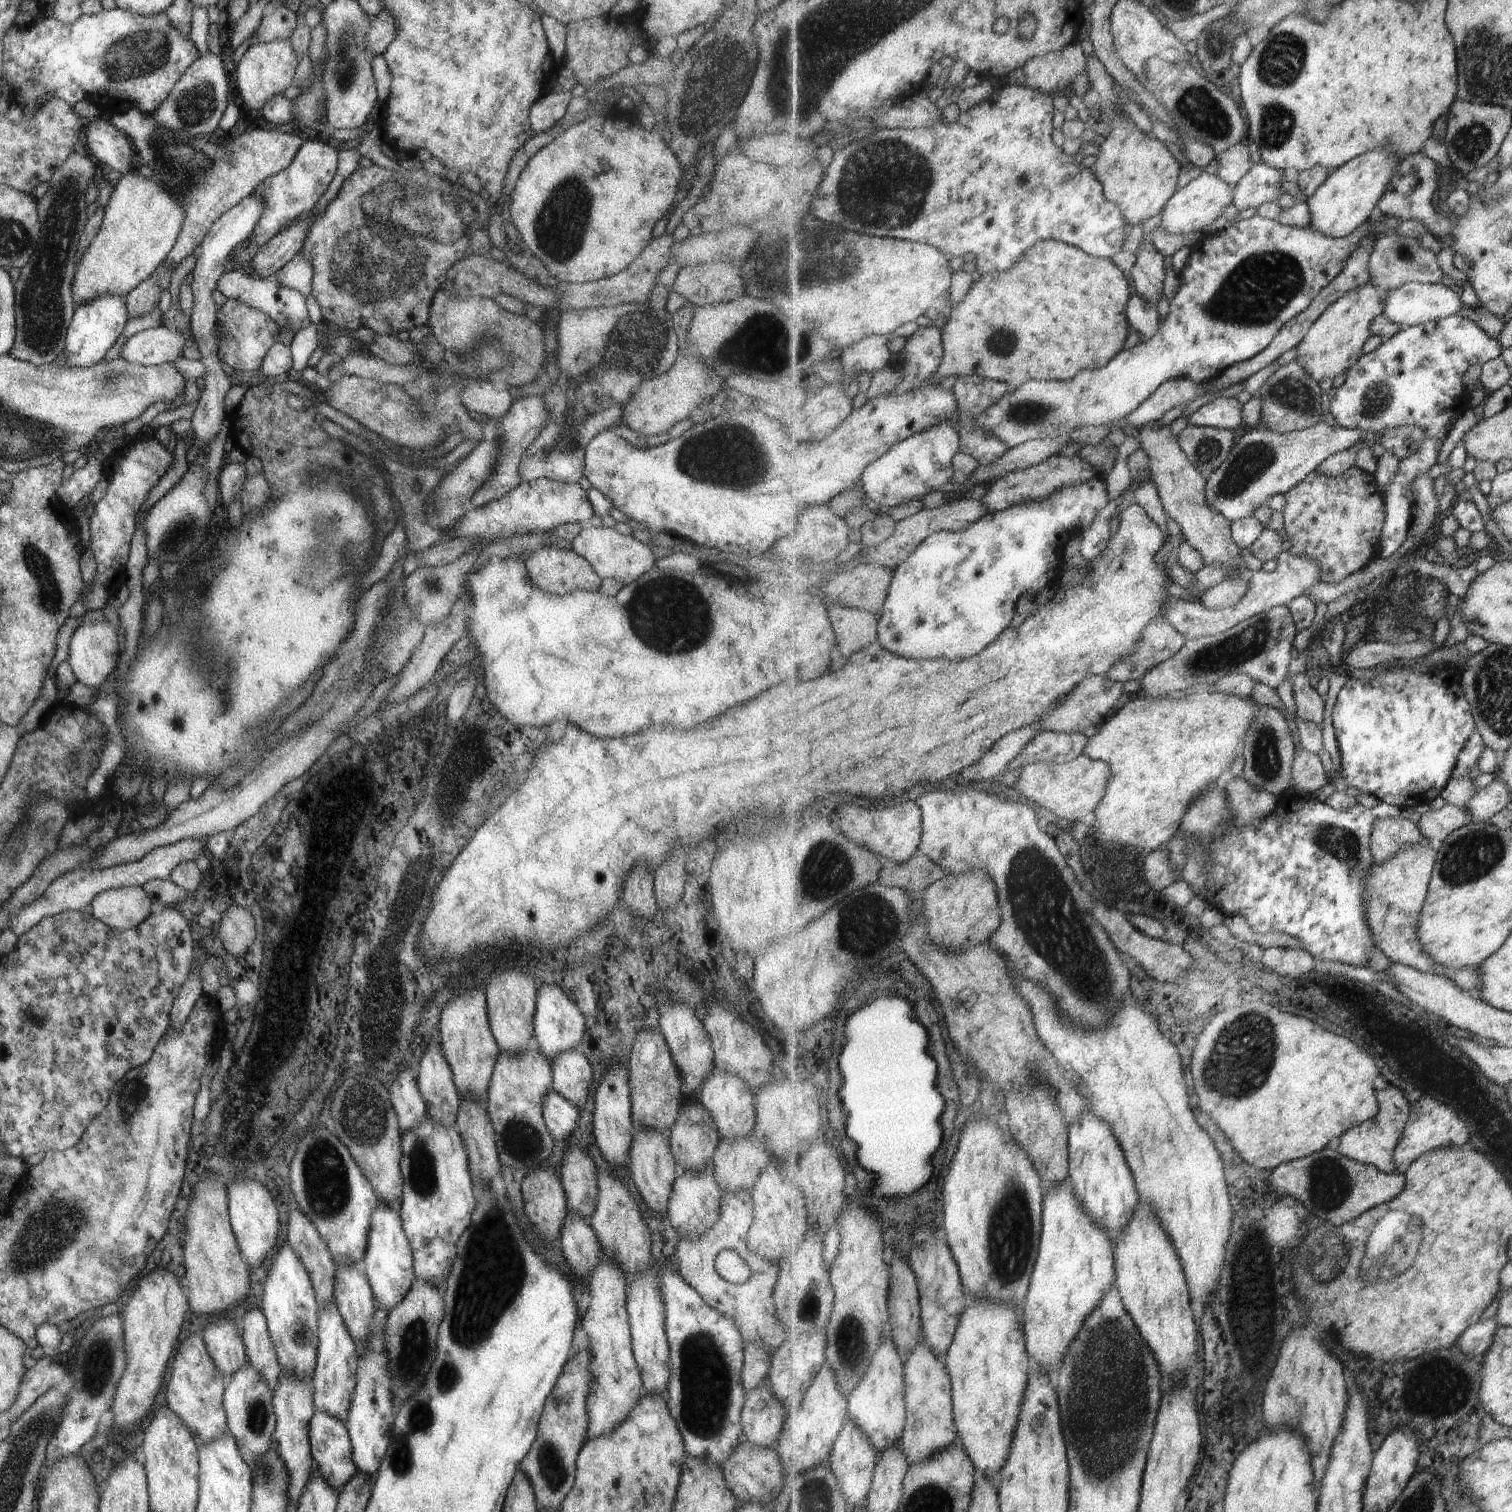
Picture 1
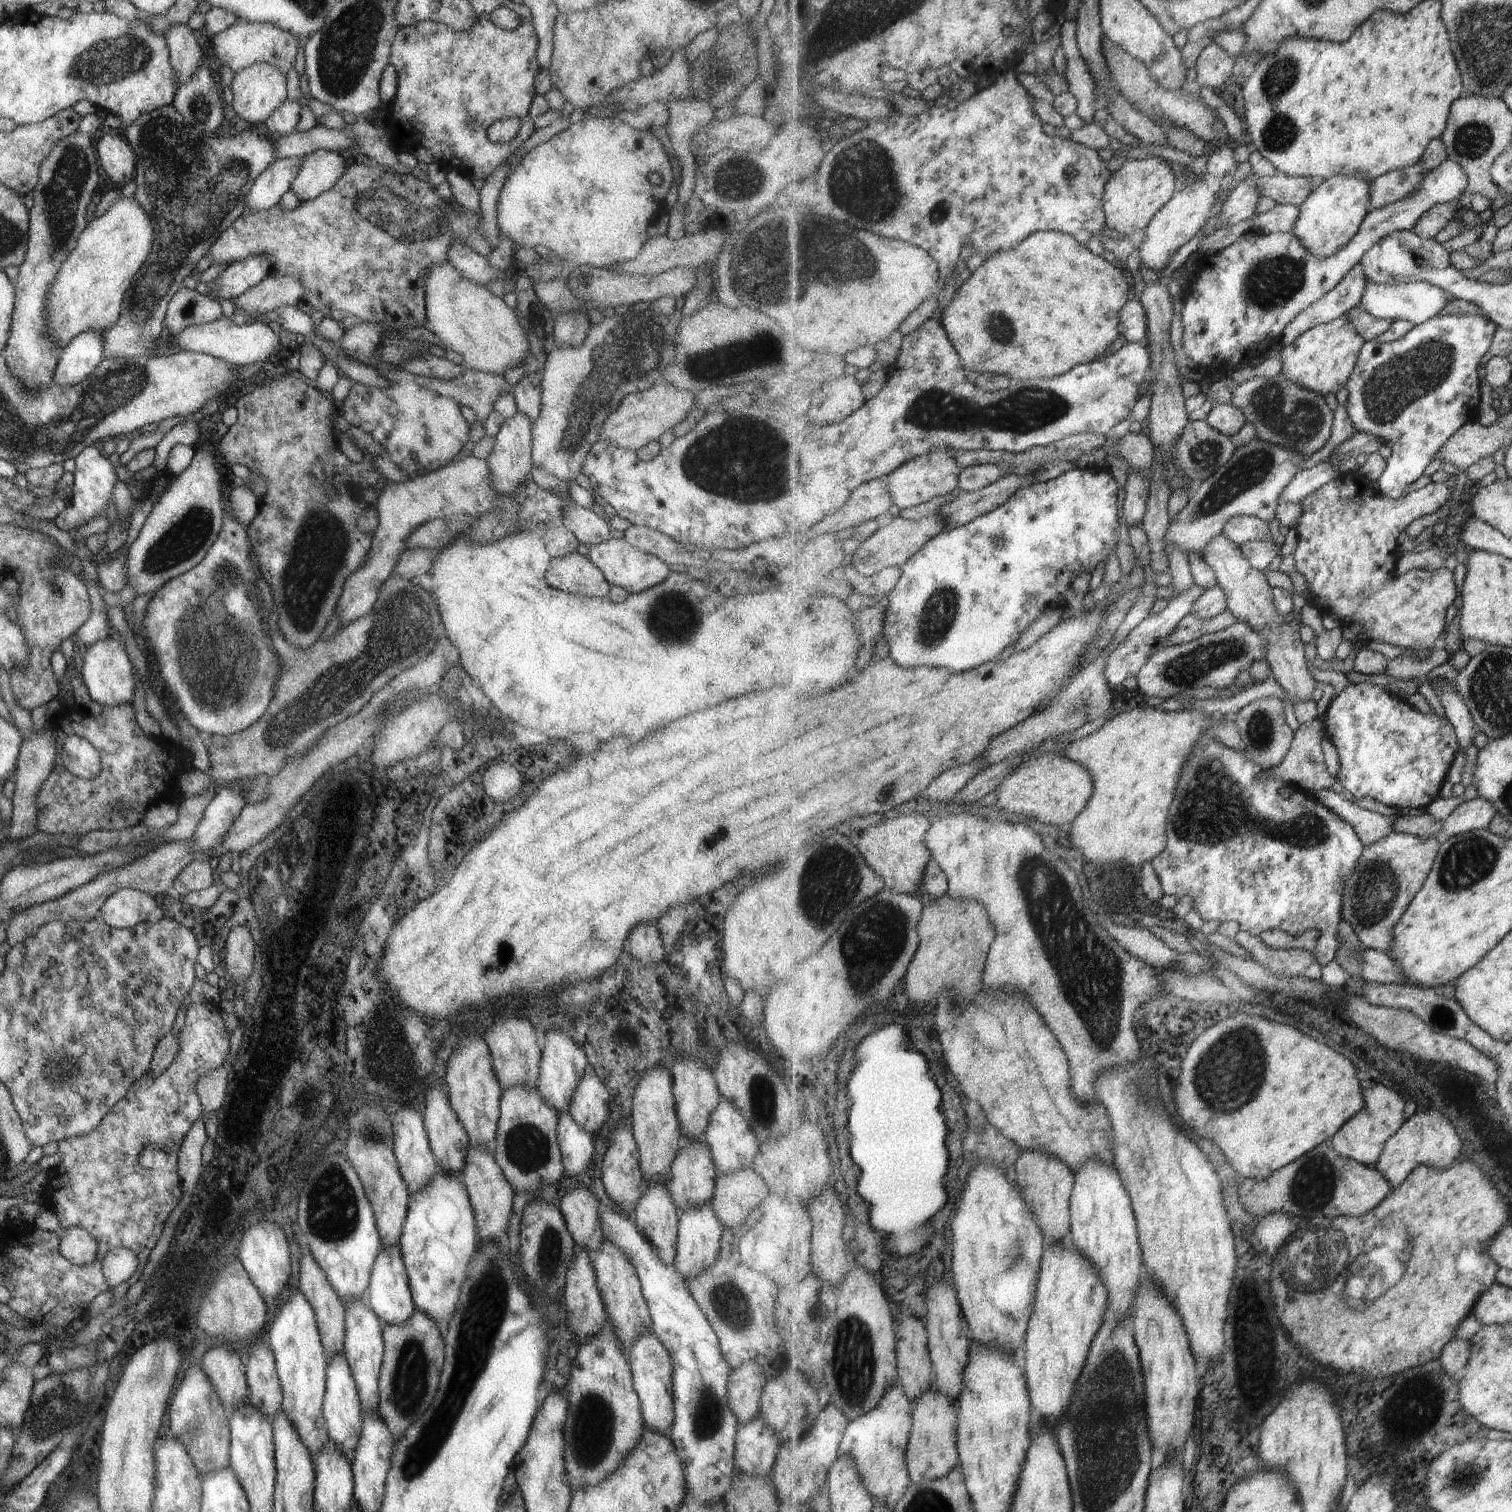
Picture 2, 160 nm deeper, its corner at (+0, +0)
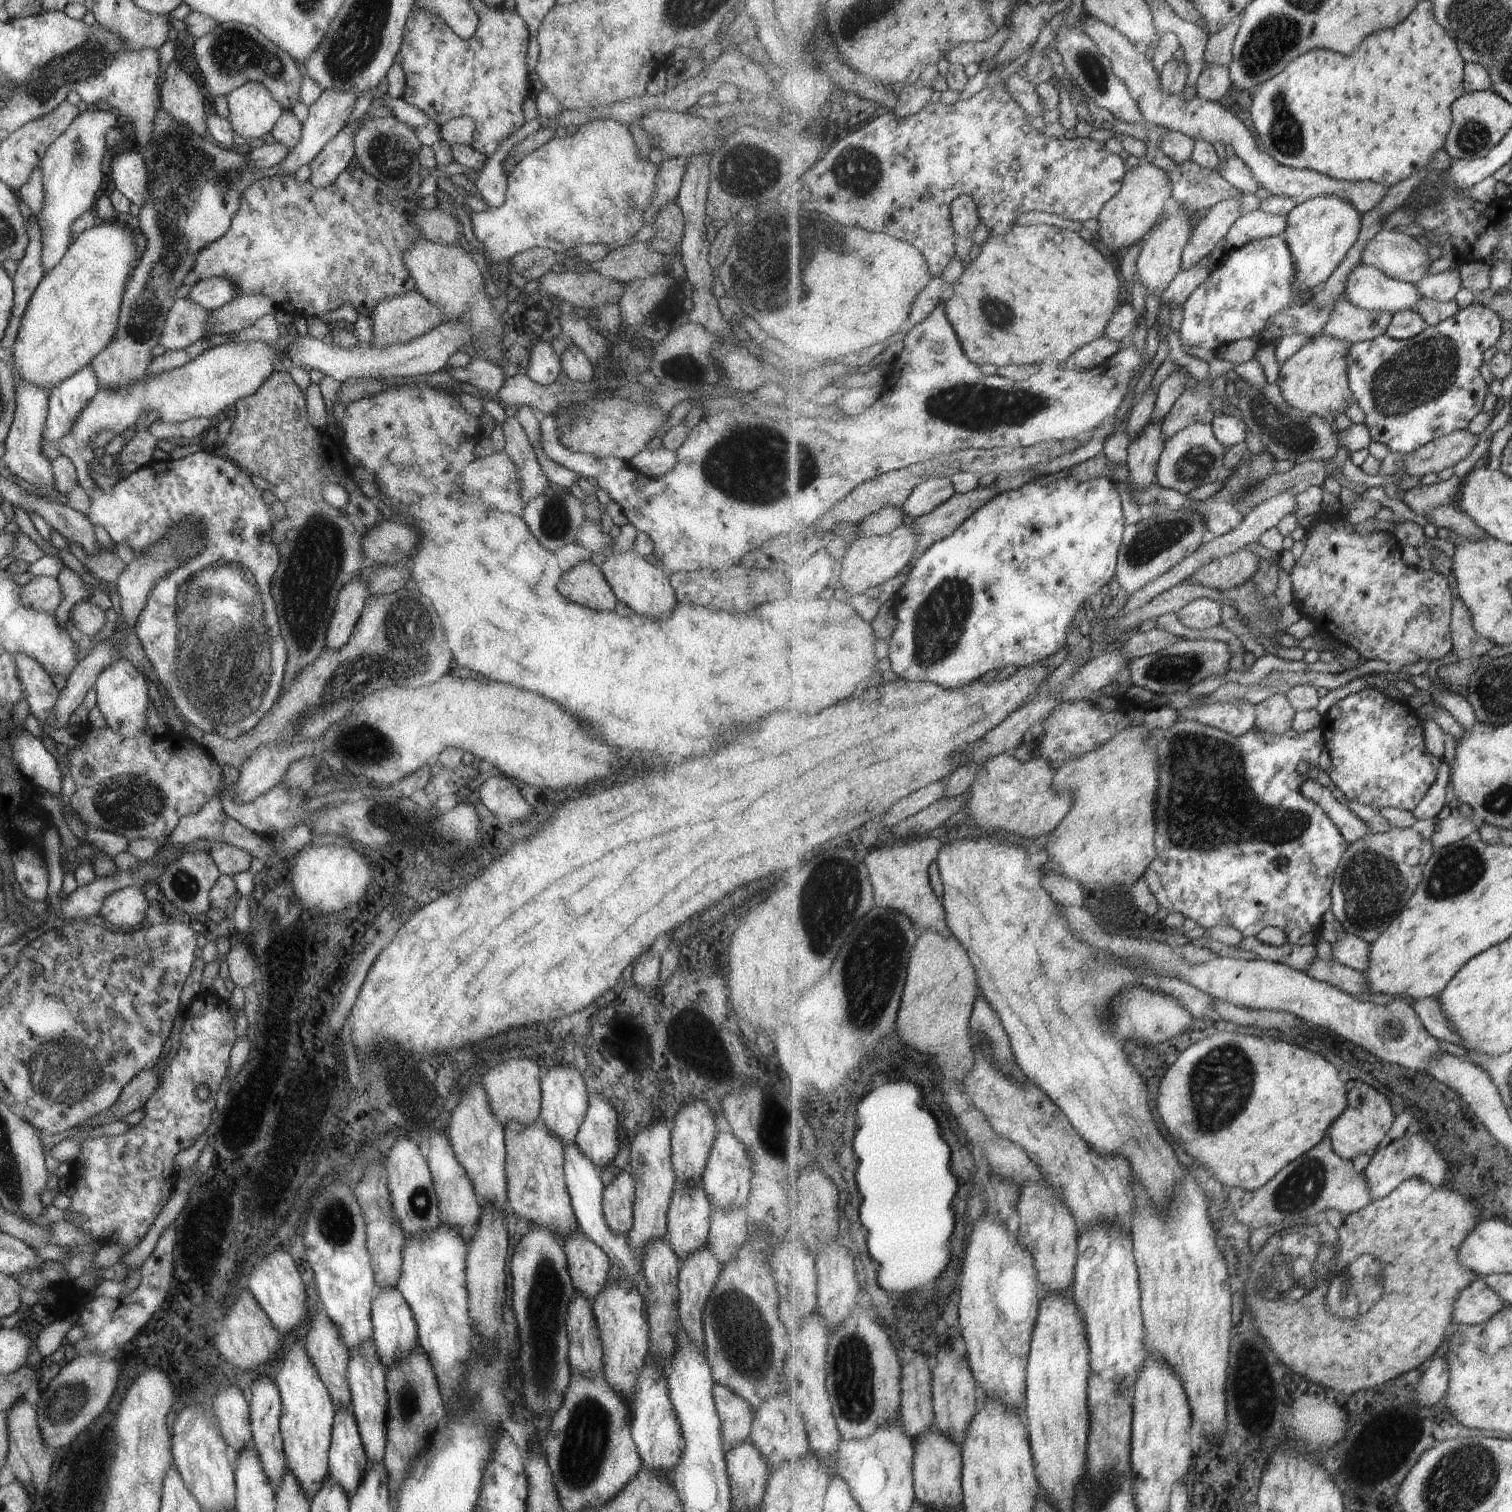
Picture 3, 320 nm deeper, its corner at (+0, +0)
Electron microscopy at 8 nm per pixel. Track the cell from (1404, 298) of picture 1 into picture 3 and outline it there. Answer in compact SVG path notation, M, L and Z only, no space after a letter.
M1357 266L1347 280L1347 299L1369 311L1387 311L1391 314L1413 310L1423 294L1415 283L1405 283L1385 276L1371 266Z

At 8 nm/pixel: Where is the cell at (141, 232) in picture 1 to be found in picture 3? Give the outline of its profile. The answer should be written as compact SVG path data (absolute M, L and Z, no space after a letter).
M103 220L83 230L68 246L63 257L45 272L27 302L13 344L13 373L33 386L49 391L63 378L93 361L117 329L120 303L126 284L137 263L133 230L117 221Z

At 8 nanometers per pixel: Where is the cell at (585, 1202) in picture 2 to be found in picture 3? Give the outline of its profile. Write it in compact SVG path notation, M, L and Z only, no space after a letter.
M577 1223L575 1224L575 1232L565 1236L563 1250L567 1256L567 1271L571 1282L573 1282L574 1290L593 1303L593 1298L603 1290L603 1286L608 1281L607 1272L610 1268L610 1262L607 1256L591 1238L585 1236L585 1232L579 1228Z

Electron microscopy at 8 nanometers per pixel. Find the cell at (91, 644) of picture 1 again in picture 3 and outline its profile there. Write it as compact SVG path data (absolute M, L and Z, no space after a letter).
M117 658L113 664L105 666L101 674L95 678L93 689L97 698L96 706L109 728L125 738L135 736L145 728L145 710L149 704L148 690L143 676L131 662Z

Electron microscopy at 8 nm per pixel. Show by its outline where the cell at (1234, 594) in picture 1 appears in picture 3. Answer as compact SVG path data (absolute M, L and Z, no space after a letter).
M1211 598L1198 599L1179 610L1176 616L1187 628L1207 630L1221 625L1221 606L1221 603Z

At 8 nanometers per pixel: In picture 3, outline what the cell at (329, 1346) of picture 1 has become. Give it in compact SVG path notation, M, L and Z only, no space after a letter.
M350 1408L335 1410L328 1450L328 1474L343 1488L349 1499L361 1482L365 1464L367 1456L353 1412Z

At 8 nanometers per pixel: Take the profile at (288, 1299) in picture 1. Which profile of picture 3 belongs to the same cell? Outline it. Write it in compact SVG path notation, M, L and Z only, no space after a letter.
M294 1342L287 1352L280 1351L276 1363L280 1368L274 1382L280 1395L279 1433L286 1468L291 1470L301 1490L310 1498L321 1488L321 1482L328 1474L328 1450L335 1410L327 1388L319 1380L315 1366L299 1342Z

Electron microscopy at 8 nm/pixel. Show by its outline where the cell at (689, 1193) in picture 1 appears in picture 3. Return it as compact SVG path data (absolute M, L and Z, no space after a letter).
M703 1244L699 1250L687 1254L680 1262L677 1278L678 1300L676 1310L679 1320L681 1320L683 1330L687 1332L687 1336L689 1336L695 1344L701 1344L701 1348L704 1348L701 1312L703 1311L703 1304L707 1302L707 1296L709 1296L709 1292L711 1292L711 1288L713 1288L713 1284L715 1284L720 1270L719 1262L717 1262L717 1258L711 1254L711 1250L707 1248L707 1244Z

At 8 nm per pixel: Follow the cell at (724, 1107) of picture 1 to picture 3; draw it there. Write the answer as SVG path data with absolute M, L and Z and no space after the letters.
M717 1130L711 1140L711 1148L709 1148L705 1169L700 1179L703 1192L707 1194L711 1207L725 1210L725 1208L739 1208L739 1206L745 1205L746 1197L750 1192L752 1176L751 1162L747 1158L747 1150L745 1150L743 1142L739 1142L731 1132Z

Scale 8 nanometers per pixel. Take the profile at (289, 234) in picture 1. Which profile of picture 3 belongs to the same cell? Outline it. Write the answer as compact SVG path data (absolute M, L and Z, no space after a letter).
M211 276L193 284L186 298L205 310L213 311L224 306L236 295L235 284L227 276Z

